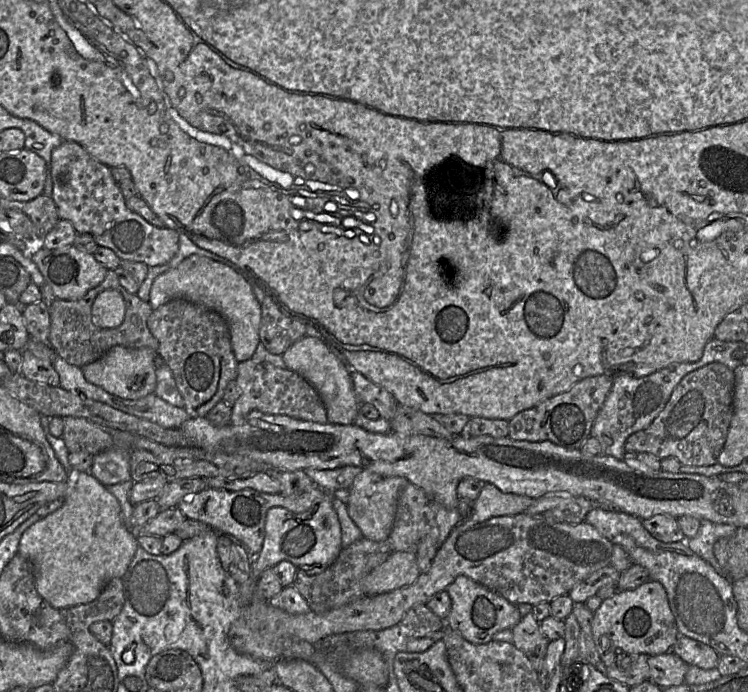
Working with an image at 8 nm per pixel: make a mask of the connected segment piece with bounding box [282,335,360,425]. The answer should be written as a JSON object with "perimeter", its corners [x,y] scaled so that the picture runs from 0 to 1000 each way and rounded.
{"perimeter":[[[408,484],[392,496],[378,512],[382,530],[413,552],[429,574],[437,611],[468,614],[481,595],[481,581],[473,566],[468,533],[463,530],[428,490]]]}

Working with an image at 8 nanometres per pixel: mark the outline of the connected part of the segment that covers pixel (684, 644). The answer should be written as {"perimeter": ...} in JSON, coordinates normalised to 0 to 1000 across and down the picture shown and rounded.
{"perimeter":[[[908,918],[898,941],[921,962],[932,962],[939,967],[959,965],[963,947],[948,932]]]}

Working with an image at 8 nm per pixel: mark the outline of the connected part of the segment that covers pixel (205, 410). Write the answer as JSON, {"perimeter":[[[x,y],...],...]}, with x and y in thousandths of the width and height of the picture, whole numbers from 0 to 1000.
{"perimeter":[[[235,431],[205,448],[197,471],[213,496],[210,512],[229,533],[235,558],[246,578],[246,591],[254,603],[275,603],[297,578],[303,555],[317,543],[320,523],[310,506],[303,465],[286,448],[245,431]]]}

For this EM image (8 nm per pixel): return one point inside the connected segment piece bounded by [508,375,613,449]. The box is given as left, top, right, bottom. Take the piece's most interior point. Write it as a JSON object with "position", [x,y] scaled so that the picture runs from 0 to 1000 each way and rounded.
{"position":[757,605]}

